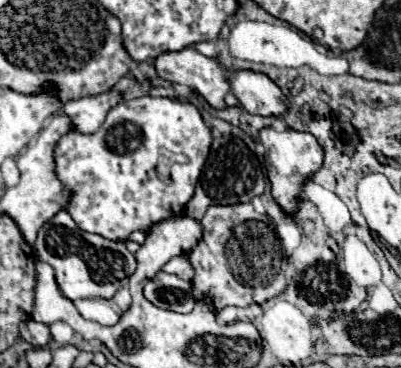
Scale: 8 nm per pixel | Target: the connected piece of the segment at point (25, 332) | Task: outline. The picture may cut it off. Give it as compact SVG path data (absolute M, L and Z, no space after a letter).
M32 318L20 324L20 336L34 348L44 348L50 342L50 330L46 324L38 324Z

